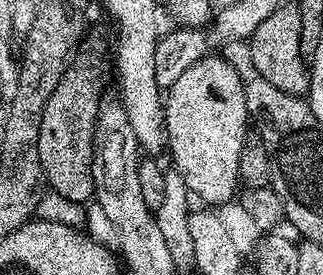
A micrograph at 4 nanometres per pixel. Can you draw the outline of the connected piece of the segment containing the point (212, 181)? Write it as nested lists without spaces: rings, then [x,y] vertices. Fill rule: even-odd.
[[[210,54],[189,67],[185,74],[178,78],[165,92],[163,105],[164,122],[166,124],[166,147],[171,148],[171,160],[175,163],[174,171],[179,174],[192,197],[200,196],[207,206],[227,204],[236,199],[241,188],[239,163],[241,150],[248,143],[249,117],[245,106],[245,90],[241,86],[241,78],[233,66],[224,60],[222,55]]]

